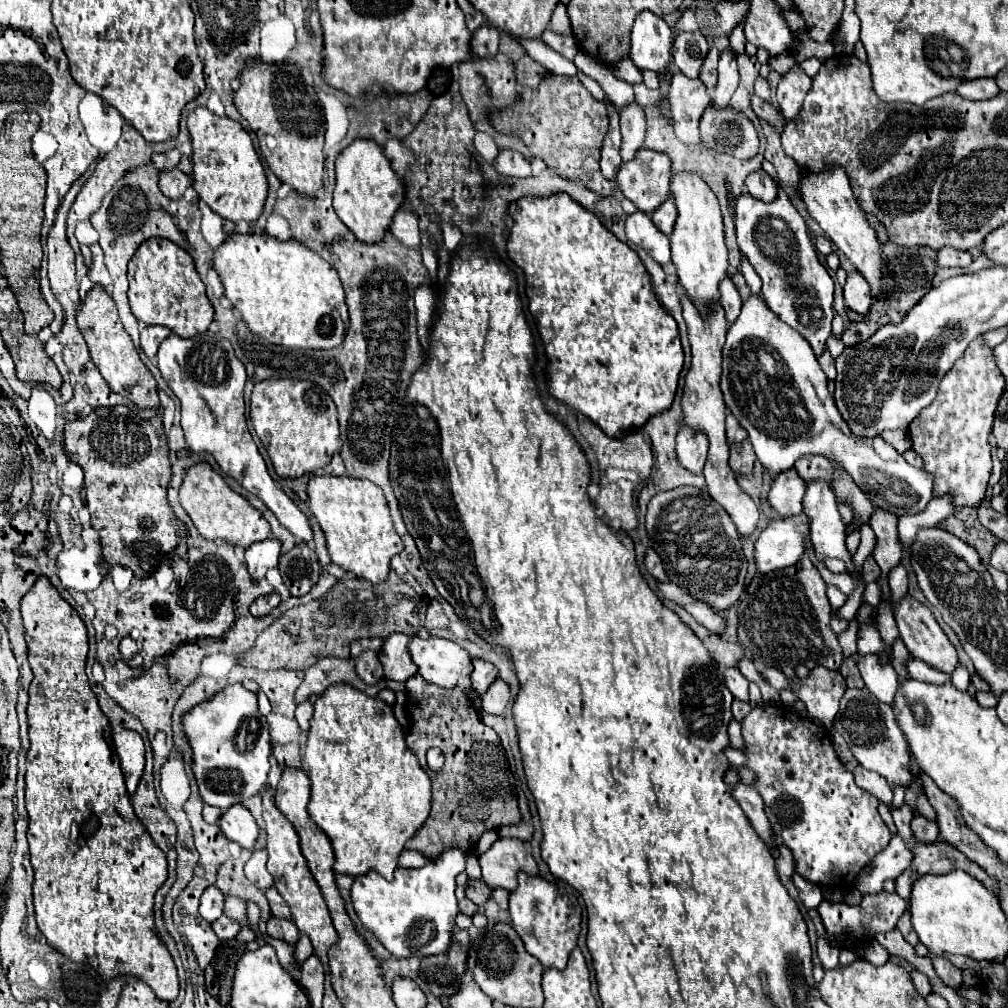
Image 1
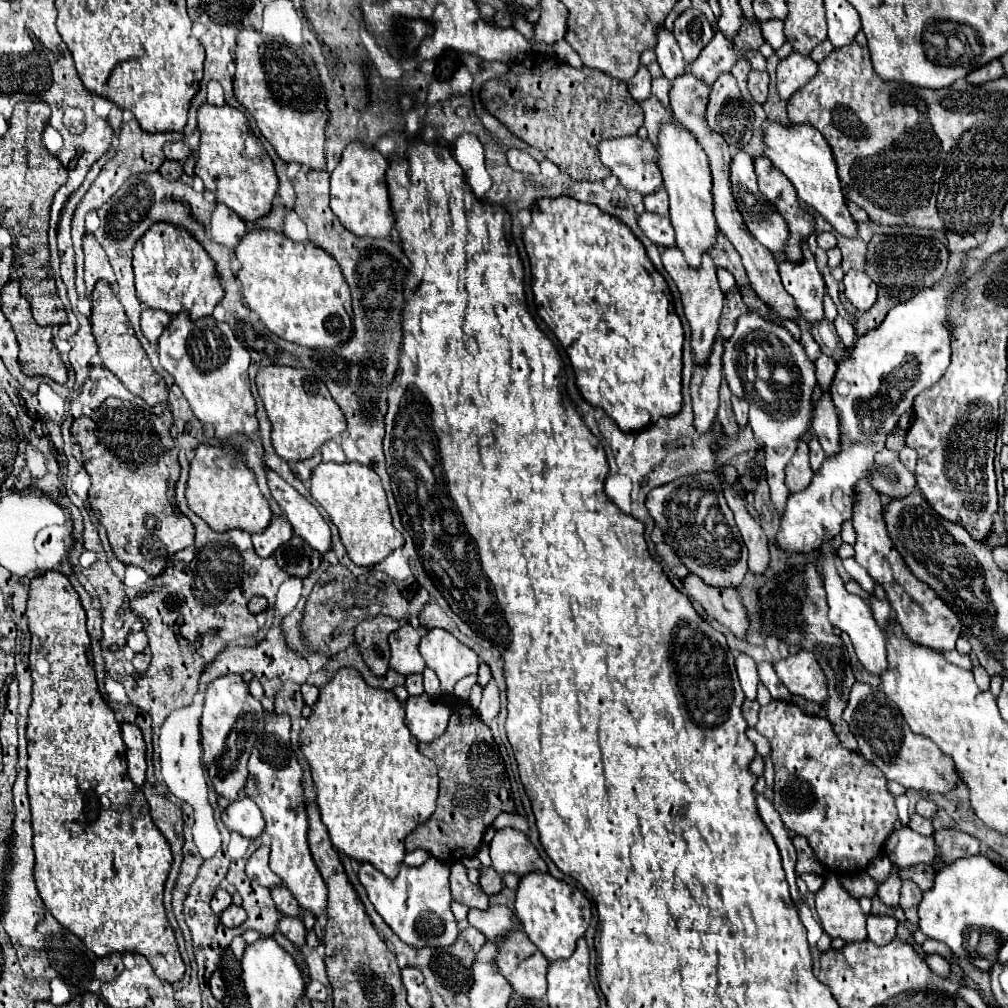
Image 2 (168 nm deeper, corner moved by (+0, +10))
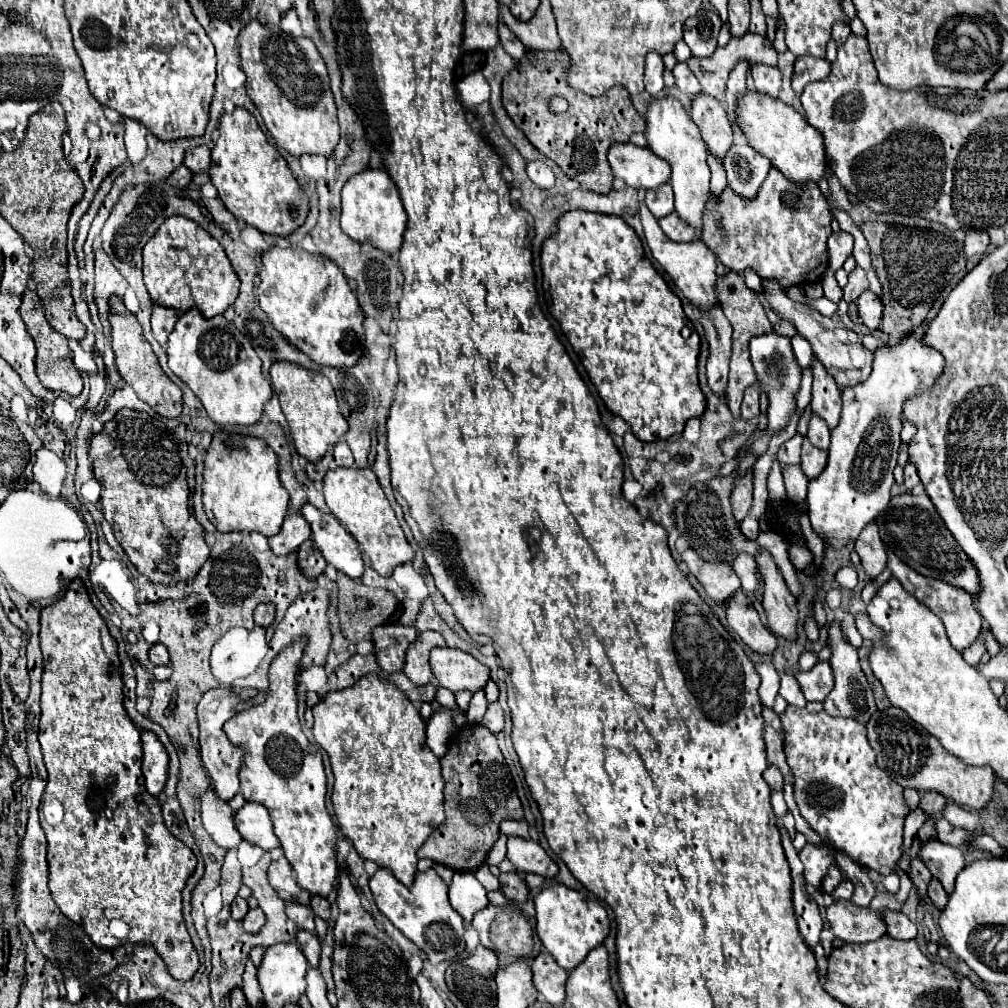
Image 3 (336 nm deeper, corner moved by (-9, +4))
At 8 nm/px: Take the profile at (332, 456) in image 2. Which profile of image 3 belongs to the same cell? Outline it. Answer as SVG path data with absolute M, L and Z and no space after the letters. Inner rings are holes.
M339 442L333 450L333 456L335 456L337 466L353 466L353 454L351 454L347 442Z

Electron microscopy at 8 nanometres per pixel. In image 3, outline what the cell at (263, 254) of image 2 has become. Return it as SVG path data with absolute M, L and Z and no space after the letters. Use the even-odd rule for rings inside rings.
M279 248L261 254L263 270L259 270L257 298L261 310L269 316L271 324L301 352L305 352L313 362L323 366L353 366L363 354L363 312L357 304L355 294L347 286L345 274L337 268L335 262L325 256L311 254L303 248Z

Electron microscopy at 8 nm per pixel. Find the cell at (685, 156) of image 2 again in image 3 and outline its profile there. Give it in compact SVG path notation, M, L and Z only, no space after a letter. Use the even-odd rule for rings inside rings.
M657 96L649 104L647 112L647 130L645 136L649 140L649 148L671 166L671 186L675 192L675 212L679 218L695 228L697 236L703 230L703 214L709 202L709 178L711 170L707 166L707 146L699 134L699 126L691 120L687 110L673 96Z

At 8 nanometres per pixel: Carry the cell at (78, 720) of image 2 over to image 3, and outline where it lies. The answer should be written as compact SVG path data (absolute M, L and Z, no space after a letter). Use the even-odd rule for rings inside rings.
M79 578L69 584L57 602L41 610L39 636L45 662L39 742L49 772L40 806L40 823L49 844L51 896L59 910L81 926L95 946L103 950L113 950L127 942L153 946L169 974L179 982L187 982L197 972L199 958L181 916L181 890L193 874L197 858L191 848L167 830L157 798L143 788L141 732L123 708L117 644Z

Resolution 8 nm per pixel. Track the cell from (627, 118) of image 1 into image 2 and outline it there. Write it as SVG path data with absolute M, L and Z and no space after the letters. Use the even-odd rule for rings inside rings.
M640 66L636 76L628 82L628 92L636 102L642 102L650 96L650 72L646 66Z

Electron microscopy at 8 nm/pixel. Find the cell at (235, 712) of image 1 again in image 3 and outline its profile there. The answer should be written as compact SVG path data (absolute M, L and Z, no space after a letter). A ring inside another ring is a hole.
M213 688L209 692L203 694L199 706L197 706L197 718L199 718L199 744L201 744L201 758L205 764L205 770L215 786L217 796L221 796L223 800L231 800L237 792L239 792L239 770L243 766L243 748L235 746L227 734L223 732L223 724L227 720L231 720L237 714L237 704L247 702L247 698L243 698L241 694L233 692L233 690L225 690L225 688Z

